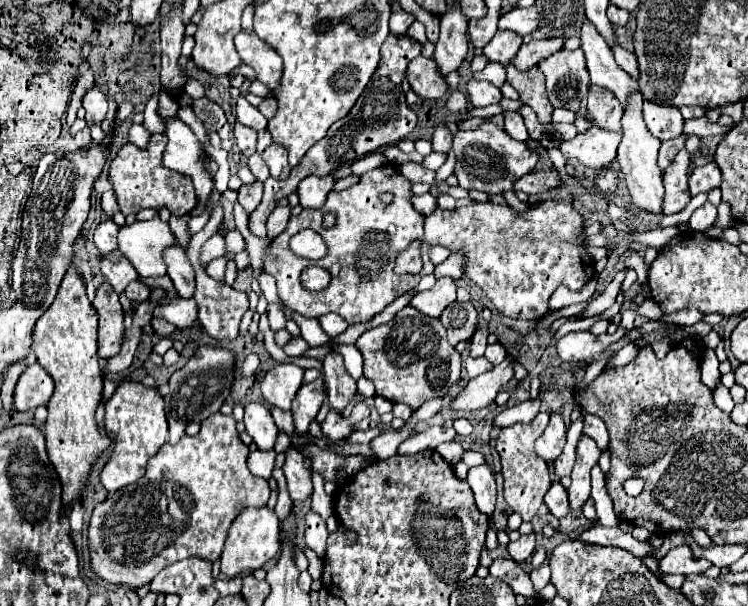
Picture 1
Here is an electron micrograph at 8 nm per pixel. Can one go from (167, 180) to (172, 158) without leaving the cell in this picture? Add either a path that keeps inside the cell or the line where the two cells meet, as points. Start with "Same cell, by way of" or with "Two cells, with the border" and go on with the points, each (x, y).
Two cells, with the border (164, 134), (168, 138), (168, 143), (163, 153), (163, 165), (167, 169), (182, 173), (193, 180), (198, 203)

